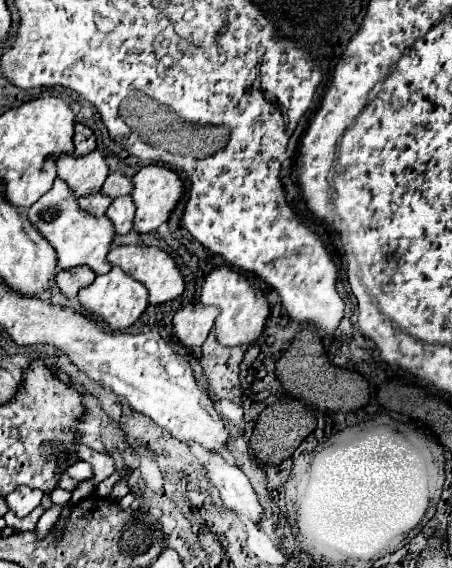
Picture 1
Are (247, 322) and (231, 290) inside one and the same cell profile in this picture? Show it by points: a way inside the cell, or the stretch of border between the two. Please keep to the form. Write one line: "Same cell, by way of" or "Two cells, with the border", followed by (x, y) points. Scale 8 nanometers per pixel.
Same cell, by way of (249, 302)

